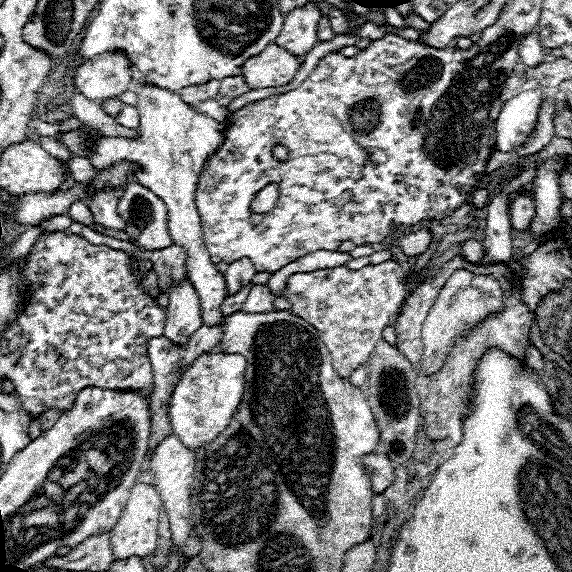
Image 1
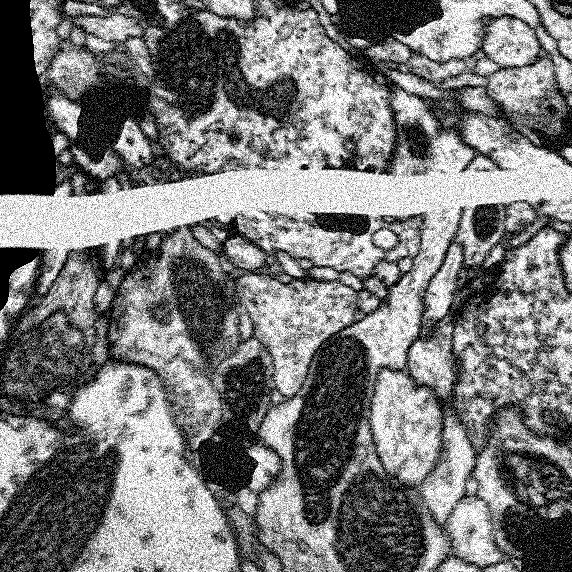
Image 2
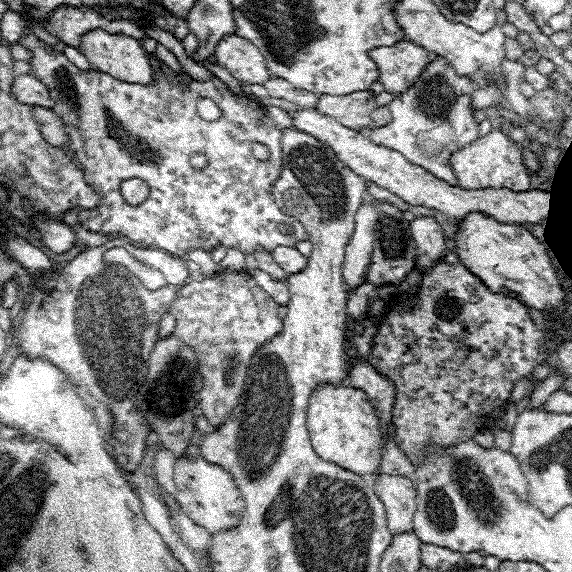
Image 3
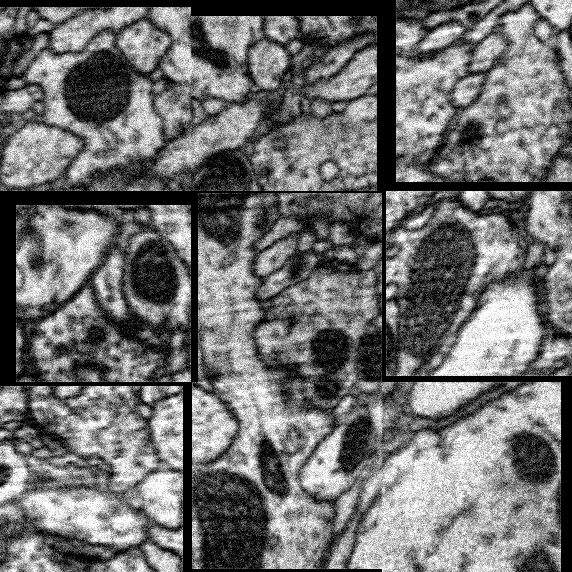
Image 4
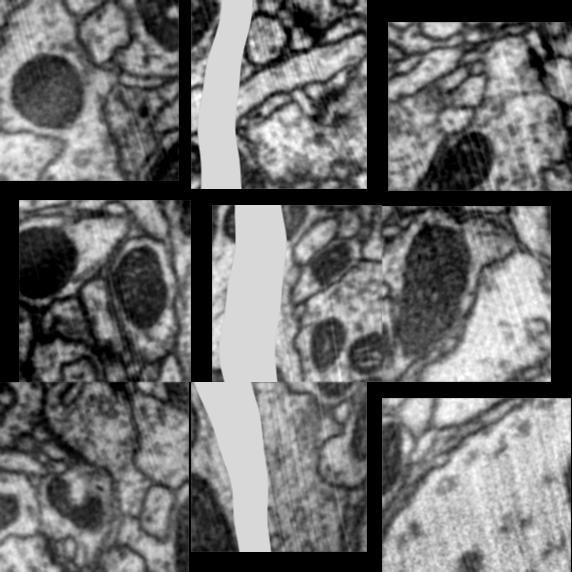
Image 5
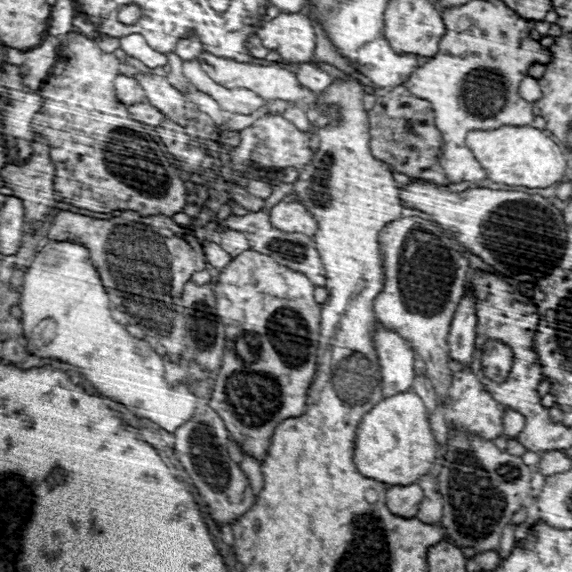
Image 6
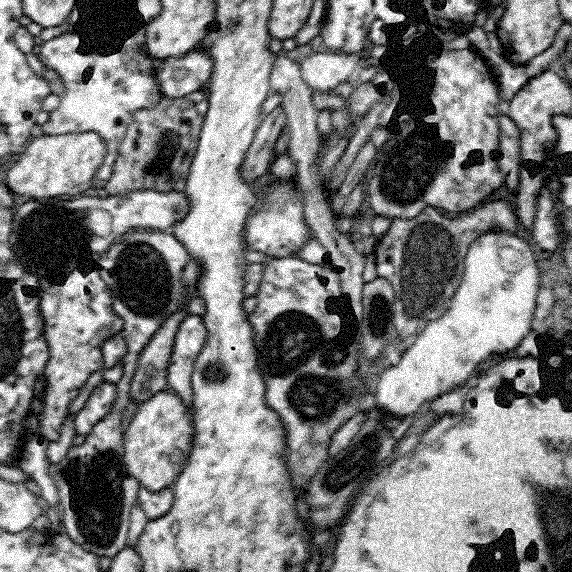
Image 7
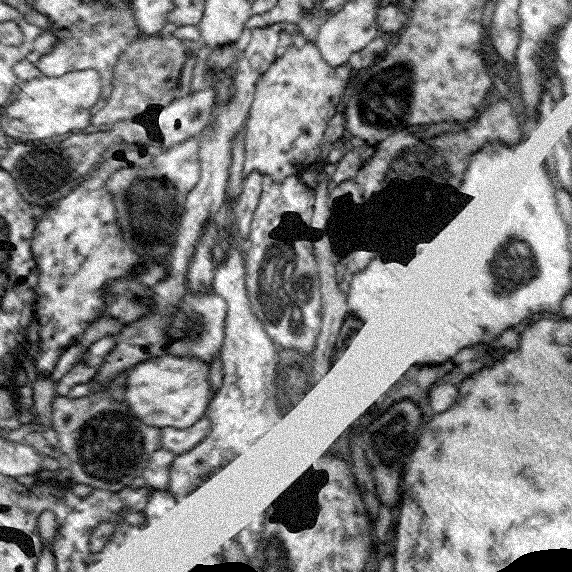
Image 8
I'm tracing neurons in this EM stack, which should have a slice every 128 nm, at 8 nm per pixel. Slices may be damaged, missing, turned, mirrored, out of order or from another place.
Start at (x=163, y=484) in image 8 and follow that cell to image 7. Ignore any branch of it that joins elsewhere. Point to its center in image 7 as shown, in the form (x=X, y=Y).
(x=137, y=522)

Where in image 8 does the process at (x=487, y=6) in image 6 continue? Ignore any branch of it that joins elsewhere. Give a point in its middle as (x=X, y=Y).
(x=92, y=34)

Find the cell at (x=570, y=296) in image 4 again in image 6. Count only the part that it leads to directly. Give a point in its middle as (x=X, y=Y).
(x=32, y=182)

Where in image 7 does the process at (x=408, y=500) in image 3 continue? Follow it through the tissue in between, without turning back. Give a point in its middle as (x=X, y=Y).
(x=155, y=506)

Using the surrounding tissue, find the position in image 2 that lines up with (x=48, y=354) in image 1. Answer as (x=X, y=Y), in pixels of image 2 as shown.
(x=564, y=357)

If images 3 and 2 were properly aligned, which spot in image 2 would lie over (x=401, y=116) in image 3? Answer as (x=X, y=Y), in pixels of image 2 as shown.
(x=500, y=86)

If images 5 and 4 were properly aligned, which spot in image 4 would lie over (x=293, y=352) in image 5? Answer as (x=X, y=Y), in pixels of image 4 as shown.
(x=248, y=340)

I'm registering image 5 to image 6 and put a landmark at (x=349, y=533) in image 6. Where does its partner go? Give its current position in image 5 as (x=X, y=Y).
(x=203, y=515)

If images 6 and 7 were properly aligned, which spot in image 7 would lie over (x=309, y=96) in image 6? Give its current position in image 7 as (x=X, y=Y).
(x=269, y=85)

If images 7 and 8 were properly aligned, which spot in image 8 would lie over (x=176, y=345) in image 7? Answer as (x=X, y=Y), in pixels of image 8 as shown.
(x=188, y=290)

